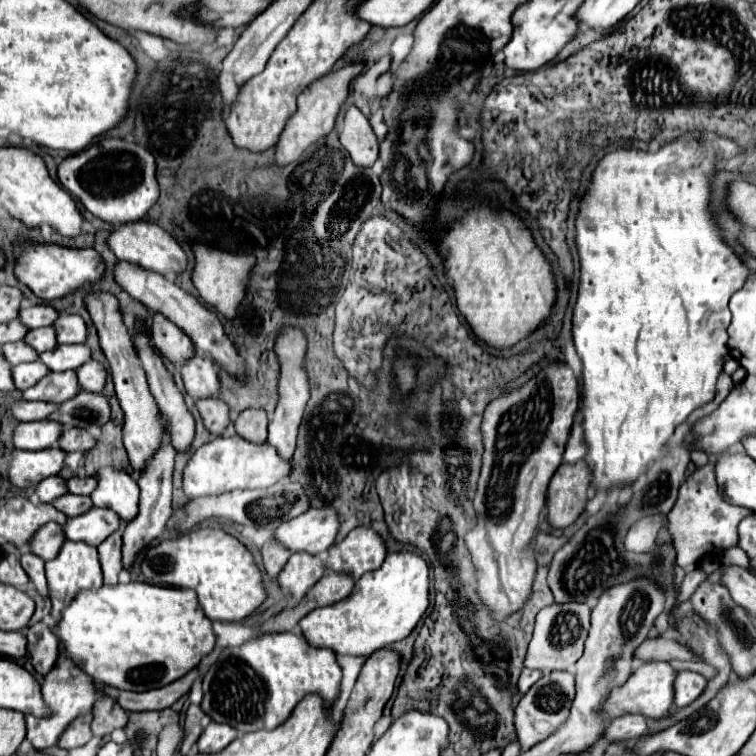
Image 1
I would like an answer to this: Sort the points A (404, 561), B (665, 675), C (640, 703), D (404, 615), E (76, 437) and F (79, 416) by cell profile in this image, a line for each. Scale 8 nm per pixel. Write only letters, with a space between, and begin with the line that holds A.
A D
B C
E
F

